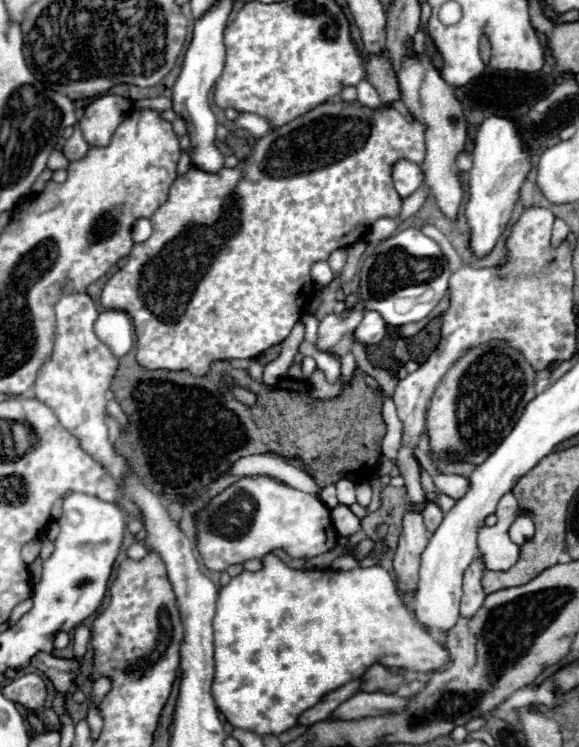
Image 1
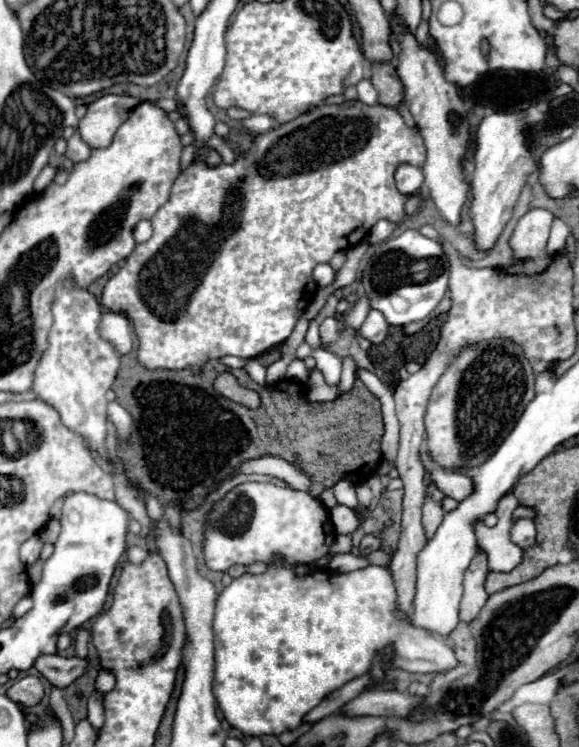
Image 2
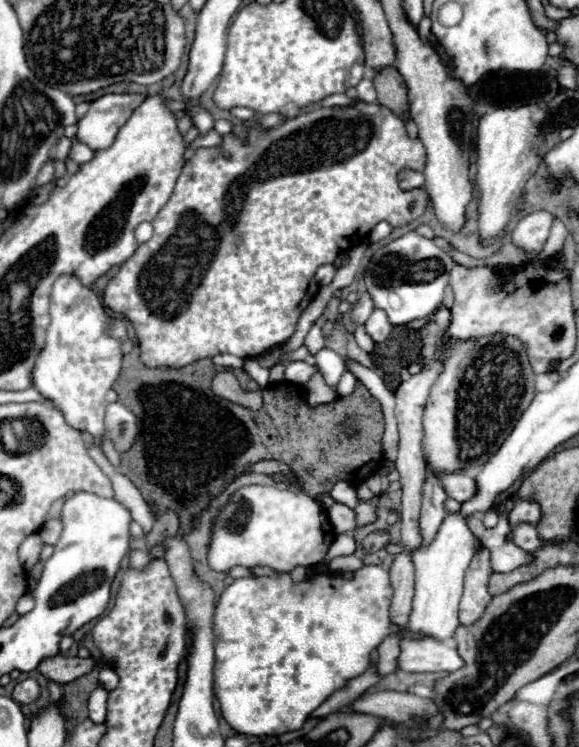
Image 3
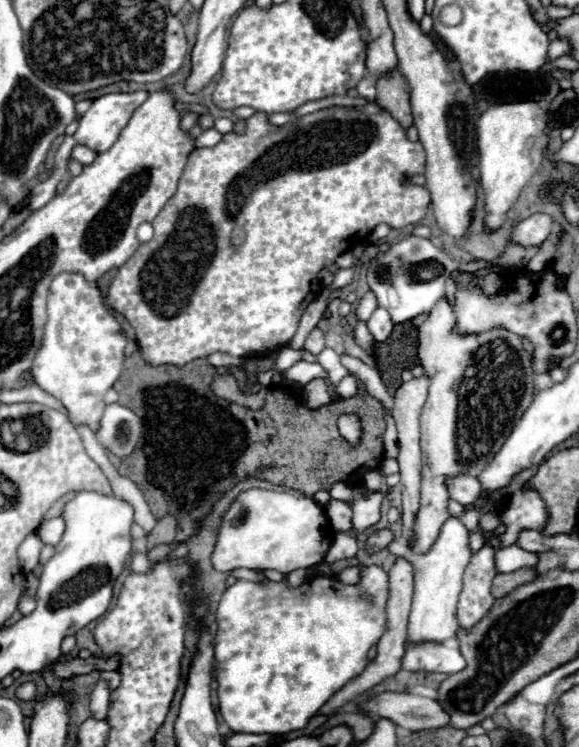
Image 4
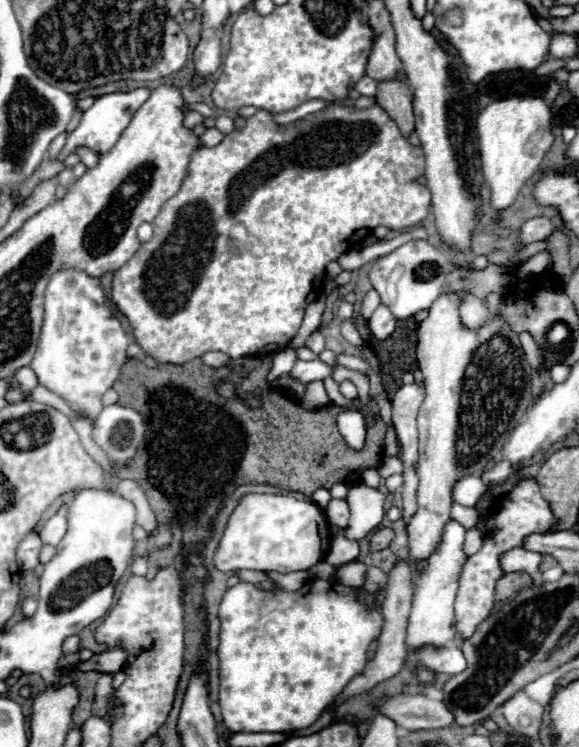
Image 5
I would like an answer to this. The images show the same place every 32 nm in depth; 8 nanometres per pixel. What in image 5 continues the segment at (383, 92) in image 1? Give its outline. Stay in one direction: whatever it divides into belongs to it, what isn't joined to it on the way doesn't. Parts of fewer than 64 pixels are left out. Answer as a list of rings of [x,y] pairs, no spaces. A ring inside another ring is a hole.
[[[390,80],[378,84],[376,94],[378,106],[382,106],[388,116],[398,124],[404,138],[414,132],[414,90],[406,80]]]

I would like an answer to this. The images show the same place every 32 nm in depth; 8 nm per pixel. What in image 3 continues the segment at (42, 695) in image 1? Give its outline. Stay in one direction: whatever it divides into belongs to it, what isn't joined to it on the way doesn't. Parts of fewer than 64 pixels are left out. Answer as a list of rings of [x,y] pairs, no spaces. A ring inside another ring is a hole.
[[[28,678],[28,680],[16,684],[16,688],[12,692],[12,698],[16,702],[20,702],[20,704],[30,704],[30,702],[34,702],[38,698],[38,694],[40,694],[38,682],[34,678]]]

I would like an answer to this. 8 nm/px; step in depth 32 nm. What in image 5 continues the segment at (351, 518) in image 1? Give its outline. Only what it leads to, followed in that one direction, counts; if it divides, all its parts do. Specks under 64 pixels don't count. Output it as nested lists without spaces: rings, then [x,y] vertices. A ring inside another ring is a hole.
[[[332,498],[328,502],[328,506],[324,508],[324,514],[326,514],[326,518],[332,526],[338,526],[342,530],[346,528],[346,524],[348,524],[348,504],[346,504],[346,500]]]

